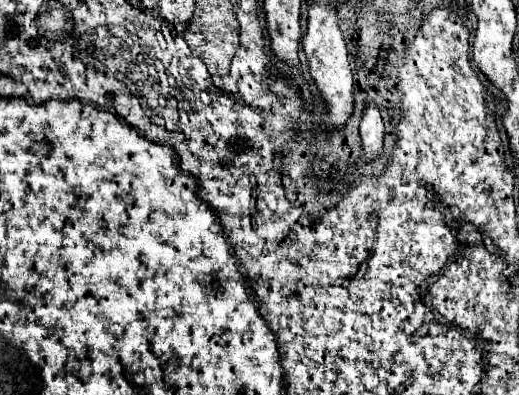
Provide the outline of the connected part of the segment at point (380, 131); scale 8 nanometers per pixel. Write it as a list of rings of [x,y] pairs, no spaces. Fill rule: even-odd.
[[[370,105],[364,113],[360,123],[360,137],[362,137],[362,149],[366,153],[366,161],[372,163],[374,159],[380,157],[384,145],[384,123],[376,105]]]

